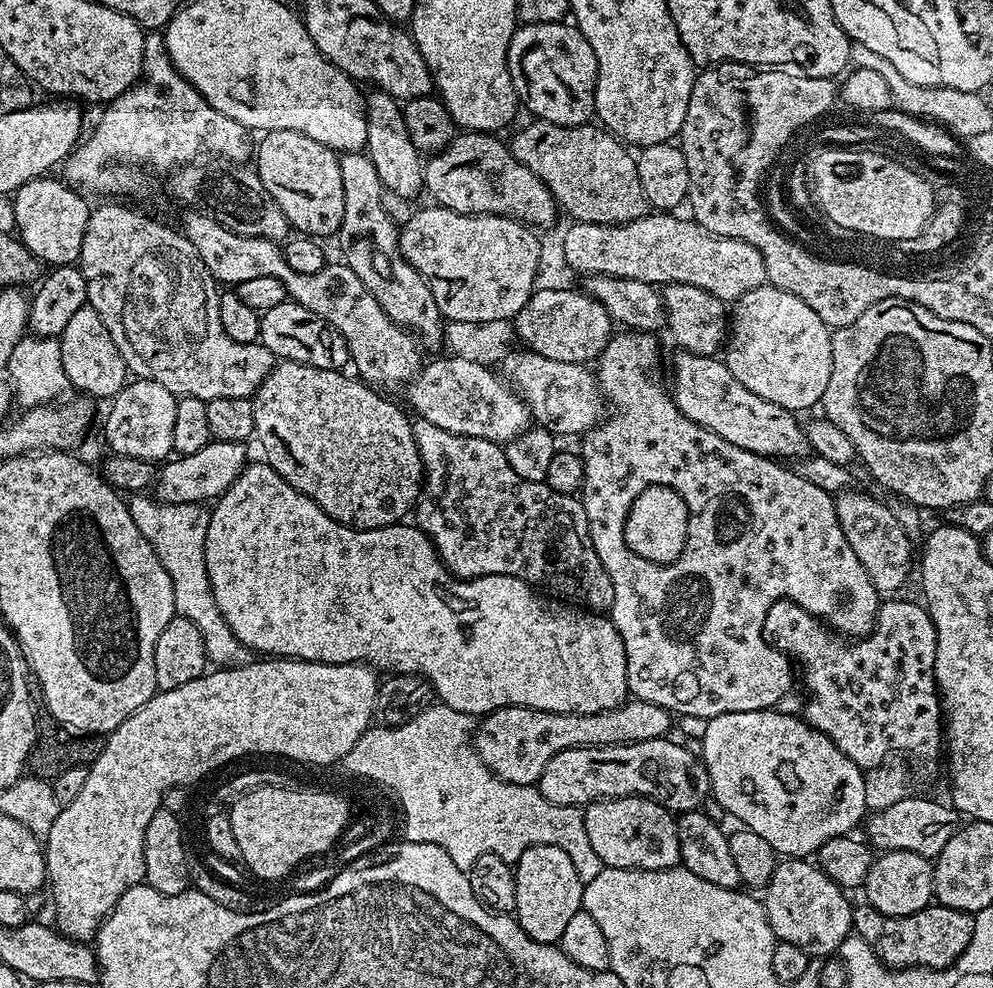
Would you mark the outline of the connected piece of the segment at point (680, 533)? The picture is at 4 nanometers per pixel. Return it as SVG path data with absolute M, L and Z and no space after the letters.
M652 484L633 497L624 519L624 543L632 553L655 564L670 564L680 556L688 537L689 510L679 492Z

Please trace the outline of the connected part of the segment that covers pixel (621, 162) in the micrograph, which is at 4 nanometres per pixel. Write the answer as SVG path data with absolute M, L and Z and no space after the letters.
M533 119L510 139L514 158L538 174L561 209L582 224L625 224L642 218L650 205L638 182L636 156L611 132L595 123L574 127Z

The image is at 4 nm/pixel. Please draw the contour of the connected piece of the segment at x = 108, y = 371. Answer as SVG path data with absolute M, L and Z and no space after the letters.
M85 306L66 322L66 330L58 337L62 350L62 370L66 370L69 385L77 393L89 398L105 396L111 398L123 390L130 373L118 346L114 346L114 338L110 338L110 330L106 330L106 322L102 322L102 314L90 306Z

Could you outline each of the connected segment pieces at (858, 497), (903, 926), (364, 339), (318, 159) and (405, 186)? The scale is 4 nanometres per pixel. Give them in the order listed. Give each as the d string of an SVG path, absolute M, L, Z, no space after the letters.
M845 490L835 497L842 534L846 534L846 542L850 542L850 550L854 550L858 562L866 566L866 574L870 574L870 582L874 582L877 592L899 593L896 591L907 582L908 575L914 572L914 541L906 536L906 531L899 526L895 516L890 514L883 499L875 500L864 492L856 491Z
M867 902L857 903L852 909L855 935L862 937L878 959L891 969L948 968L963 954L966 946L970 946L975 921L971 912L954 910L938 903L909 916L884 916Z
M200 210L185 211L183 235L198 250L198 258L210 270L217 282L224 286L235 286L247 282L249 278L278 278L284 284L291 303L306 306L306 310L318 314L342 338L348 347L351 367L355 375L365 384L377 389L396 388L412 379L422 367L420 352L416 349L418 340L407 328L398 326L378 306L374 294L362 286L362 278L354 274L343 262L325 263L318 274L294 274L286 266L284 249L275 240L264 236L243 236L226 230L217 220Z
M274 130L259 137L254 148L254 167L258 178L262 178L262 186L270 190L270 198L278 202L282 214L286 214L289 225L297 233L313 238L335 237L339 233L342 226L344 191L340 156L332 149L322 146L322 142L314 142L314 138L306 138L306 134L298 134L298 130Z
M379 90L367 93L364 101L366 114L366 142L364 148L374 162L374 170L378 170L380 186L384 190L394 190L394 194L402 194L402 198L415 201L419 192L425 191L424 165L422 153L410 142L410 134L406 134L406 122L401 101L390 94Z

